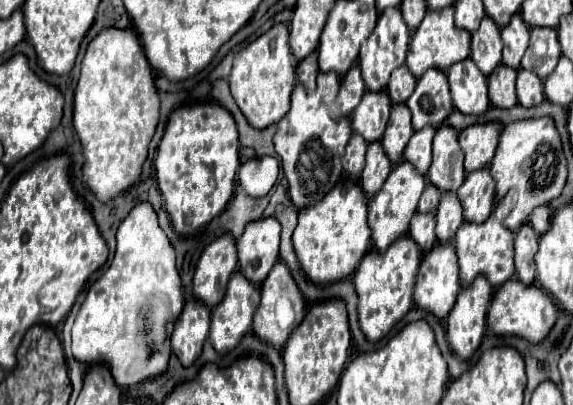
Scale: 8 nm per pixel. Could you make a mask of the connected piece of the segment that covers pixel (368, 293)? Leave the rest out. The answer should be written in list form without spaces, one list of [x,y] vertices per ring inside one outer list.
[[[403,235],[385,253],[371,251],[359,263],[353,275],[353,285],[357,291],[359,327],[367,341],[375,343],[383,339],[389,333],[389,329],[413,307],[413,285],[421,263],[419,253],[421,251],[417,243],[411,237]]]

